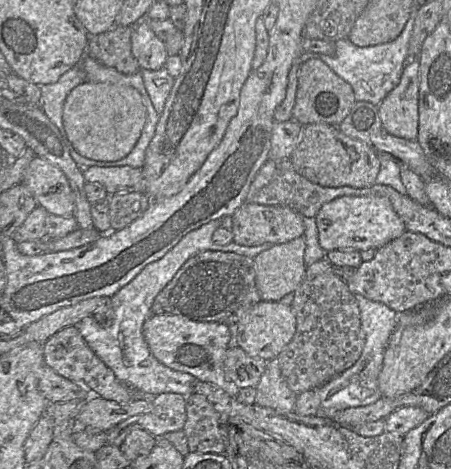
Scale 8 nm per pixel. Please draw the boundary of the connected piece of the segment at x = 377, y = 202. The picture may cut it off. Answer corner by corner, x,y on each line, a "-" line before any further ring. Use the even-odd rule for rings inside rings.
343,196
324,204
315,217
318,239
326,252
379,249
406,232
390,201
377,196

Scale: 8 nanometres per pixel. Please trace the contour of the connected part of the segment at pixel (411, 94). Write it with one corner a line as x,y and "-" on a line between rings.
410,59
404,66
399,83
378,105
384,129
391,135
416,140
418,135
419,64

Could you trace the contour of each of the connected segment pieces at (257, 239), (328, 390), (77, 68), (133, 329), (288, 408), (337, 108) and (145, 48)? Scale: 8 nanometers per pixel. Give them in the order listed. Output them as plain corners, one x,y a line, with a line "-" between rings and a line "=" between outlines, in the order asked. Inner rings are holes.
244,202
232,215
233,242
242,246
274,245
304,235
303,216
285,206
=
355,295
360,310
361,328
365,336
365,345
360,358
341,374
332,378
317,389
321,404
321,413
332,413
348,408
368,406
382,398
378,387
384,354
390,337
397,327
398,313
382,303
=
79,62
65,72
55,83
39,86
39,107
50,121
57,126
62,137
66,136
62,119
65,99
76,86
85,81
86,73
83,70
82,63
=
220,219
212,220
187,233
162,258
145,266
110,298
110,308
104,311
104,322
90,315
76,325
91,350
114,372
117,379
139,395
151,398
163,393
177,393
183,396
193,393
198,380
190,374
173,370
159,362
144,339
142,326
152,314
155,297
190,257
203,251
219,250
219,245
212,241
212,235
220,228
220,224
=
277,359
267,361
256,389
255,403
275,411
292,412
297,395
285,382
=
309,58
302,62
296,102
292,110
293,120
302,126
317,123
338,127
350,113
355,102
351,85
339,77
324,61
319,58
=
148,19
132,26
131,49
140,70
159,70
165,66
168,56
165,43
156,36

